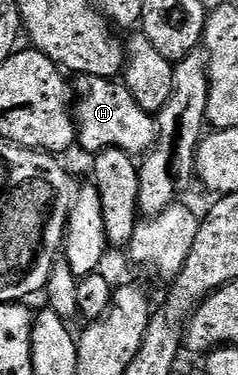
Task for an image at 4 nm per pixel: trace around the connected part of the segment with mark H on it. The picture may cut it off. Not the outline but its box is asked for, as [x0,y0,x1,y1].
[76,77,158,155]

